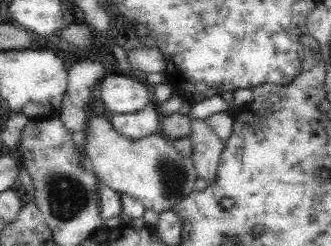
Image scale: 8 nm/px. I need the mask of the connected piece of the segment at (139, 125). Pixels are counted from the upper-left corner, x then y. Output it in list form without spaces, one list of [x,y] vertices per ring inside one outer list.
[[[154,102],[136,113],[114,114],[110,118],[113,128],[132,140],[161,132],[161,113]]]

